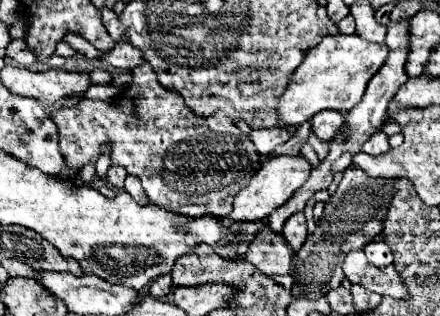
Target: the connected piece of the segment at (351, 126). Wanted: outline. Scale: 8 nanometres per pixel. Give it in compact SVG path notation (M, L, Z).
M408 20L388 22L386 28L388 28L388 32L386 32L386 44L388 44L388 48L390 48L388 62L384 62L384 66L380 68L380 72L376 72L374 78L368 82L368 88L366 88L366 94L364 94L362 102L358 102L358 104L346 114L346 122L344 122L344 126L340 128L336 140L330 142L330 154L328 154L328 158L322 160L320 166L314 168L314 170L310 172L308 180L306 180L306 182L304 182L304 184L292 194L292 198L290 198L284 206L280 206L280 210L274 210L274 212L268 216L268 228L270 228L272 232L280 234L282 228L284 228L284 222L286 222L292 214L302 212L304 206L306 206L306 202L312 198L314 192L328 188L330 182L332 182L332 178L334 178L334 174L336 174L336 172L344 172L344 170L352 164L352 156L354 156L356 152L360 152L362 144L364 144L364 142L366 142L366 140L378 130L380 122L384 120L384 108L386 108L388 102L394 98L398 86L404 84L404 82L408 80L408 74L406 74L404 66L406 66L408 50L410 50L410 42L408 42L408 40L410 40L410 34L408 34L410 24L408 24Z

